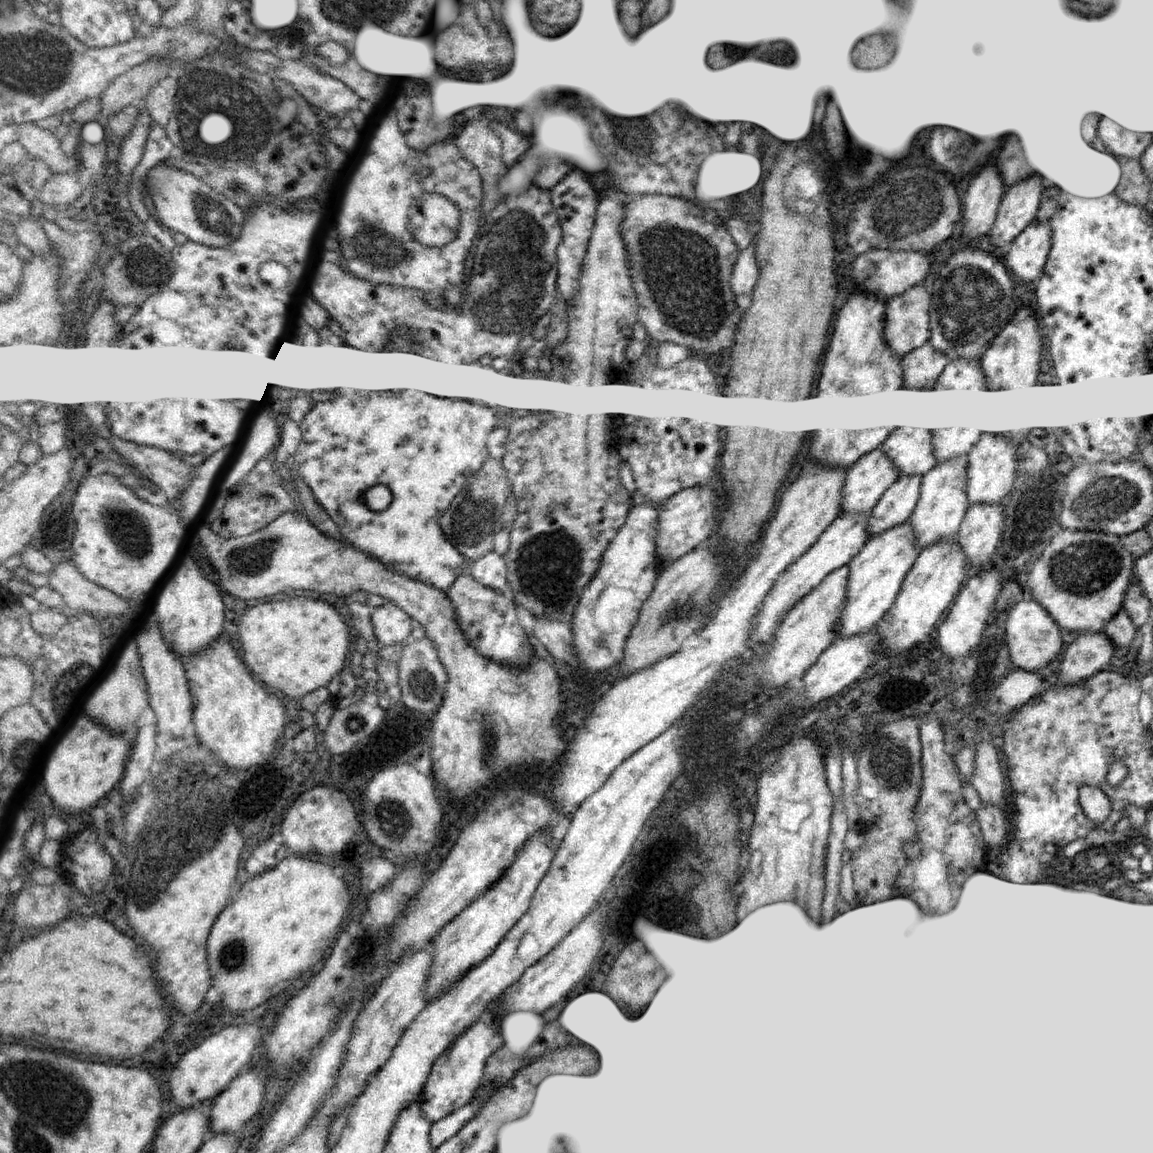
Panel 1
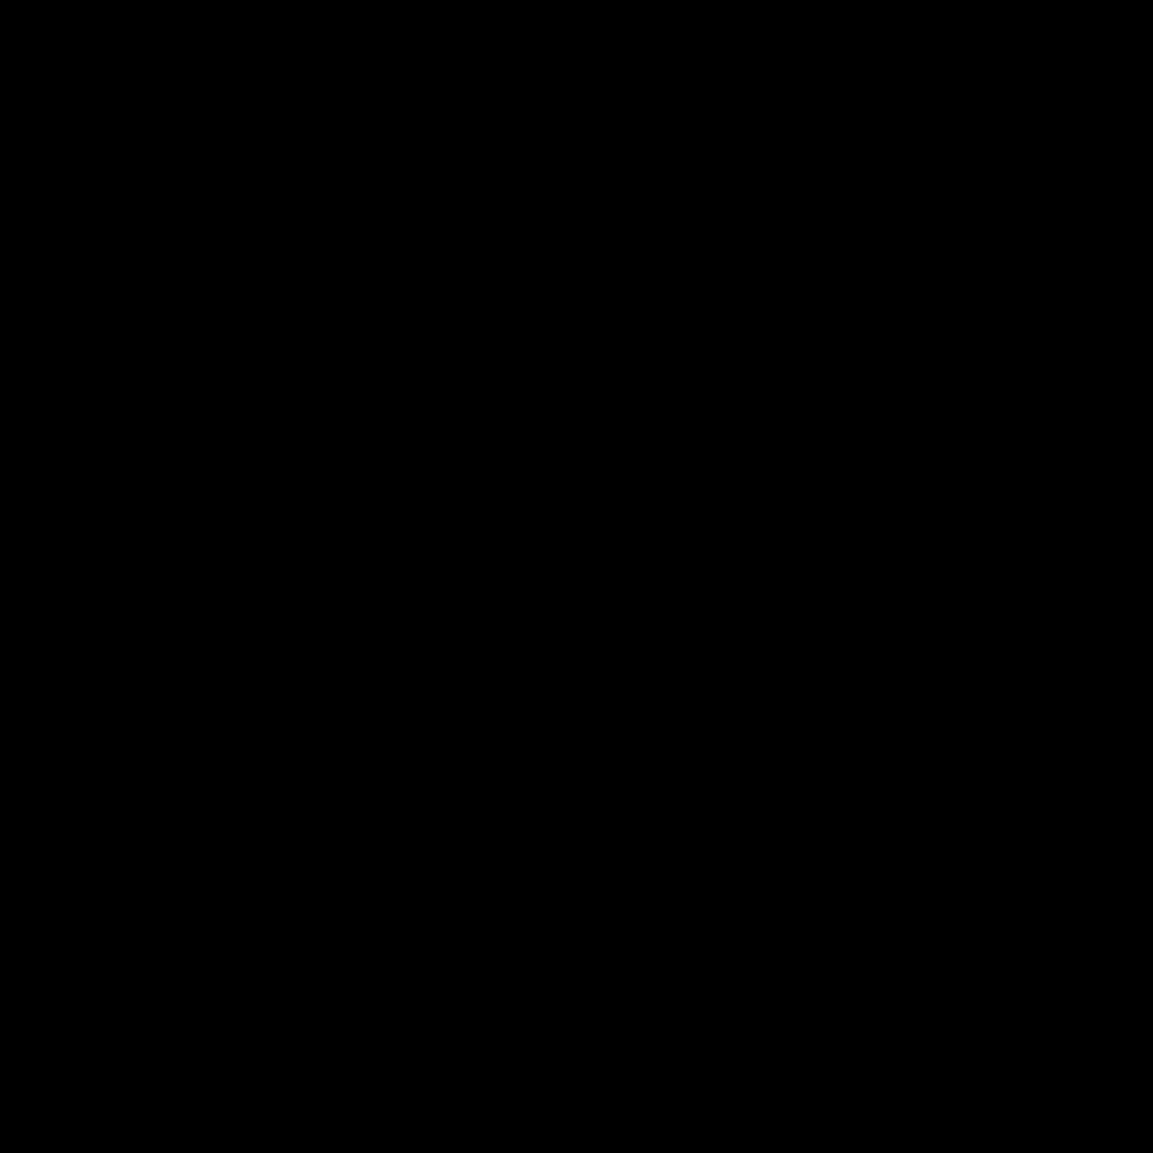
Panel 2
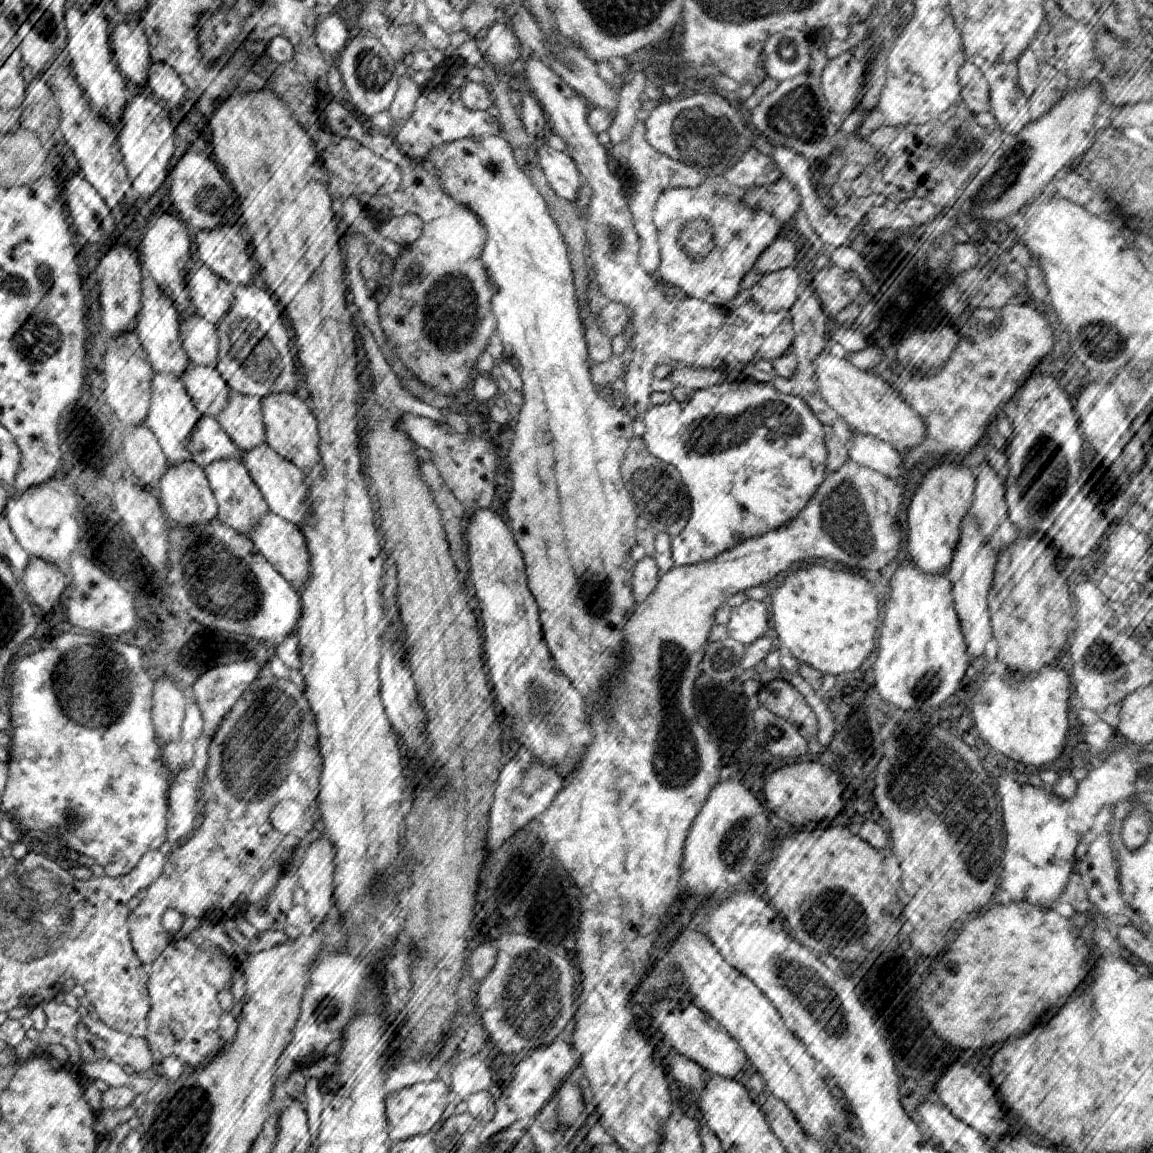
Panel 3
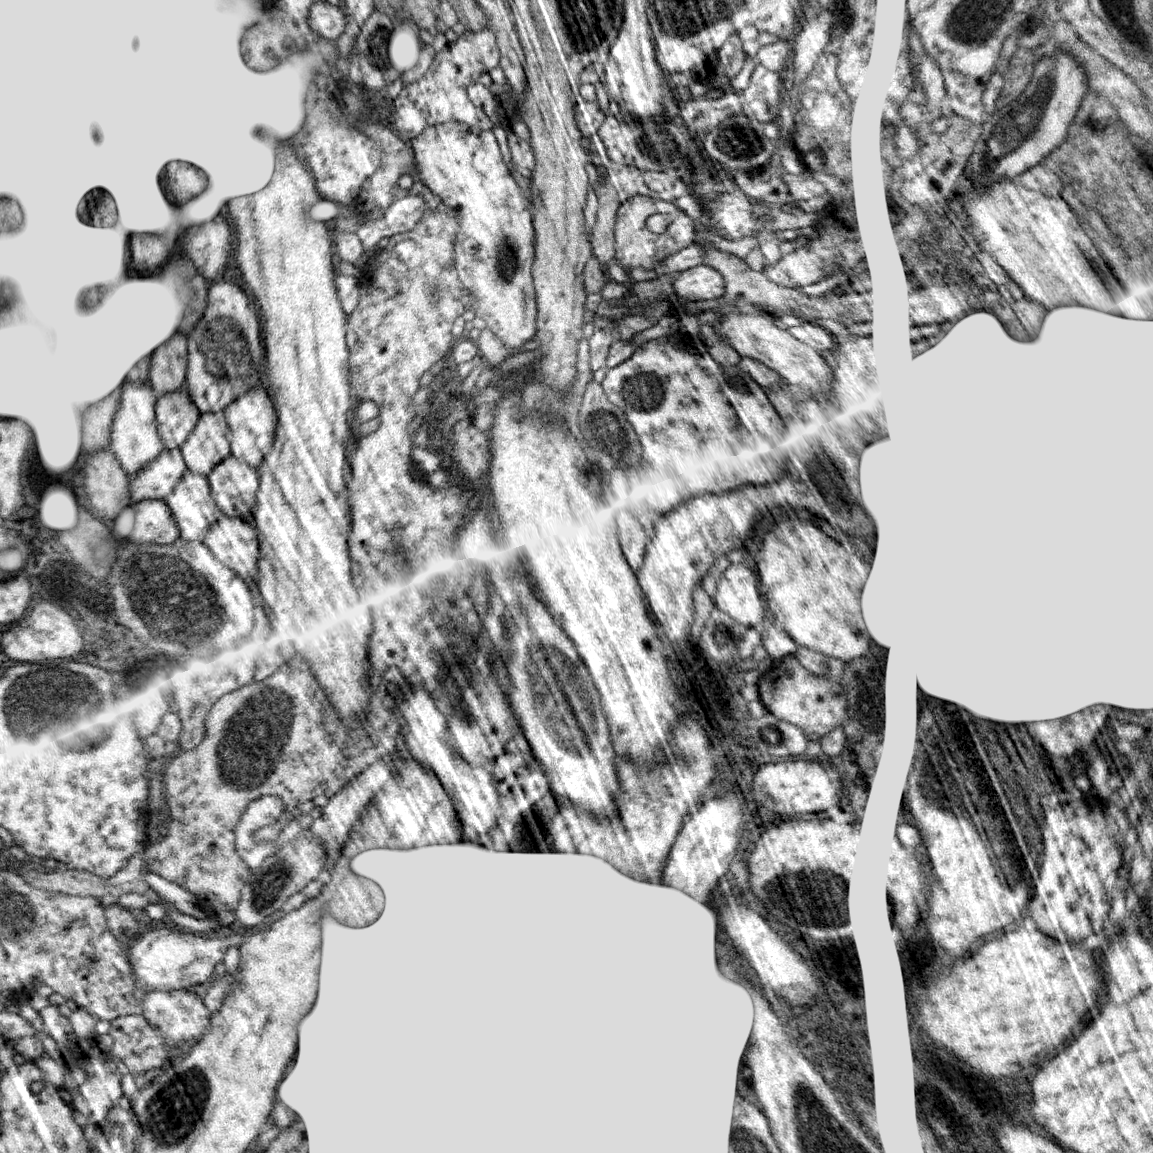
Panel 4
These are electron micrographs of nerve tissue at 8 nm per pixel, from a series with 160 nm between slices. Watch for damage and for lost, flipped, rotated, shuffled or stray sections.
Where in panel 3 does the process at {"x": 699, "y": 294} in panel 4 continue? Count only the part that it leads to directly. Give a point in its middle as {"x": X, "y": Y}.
{"x": 775, "y": 292}

